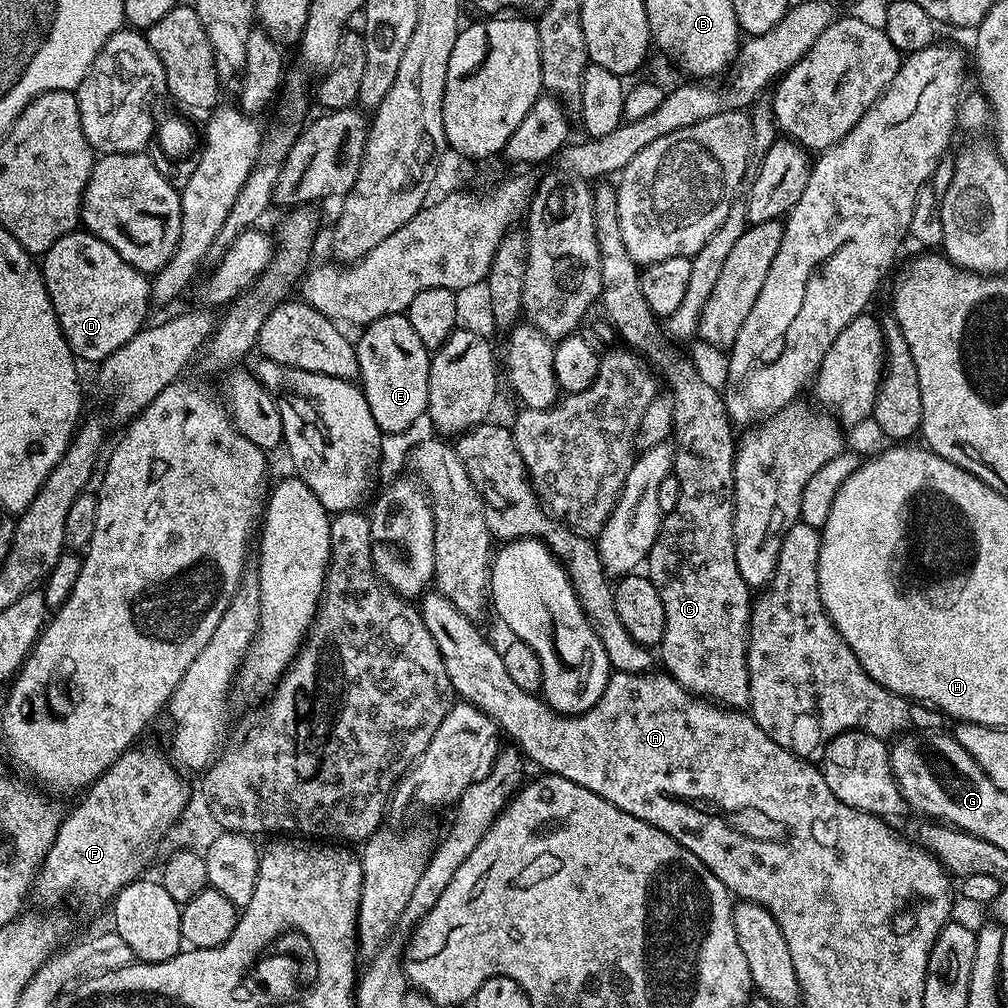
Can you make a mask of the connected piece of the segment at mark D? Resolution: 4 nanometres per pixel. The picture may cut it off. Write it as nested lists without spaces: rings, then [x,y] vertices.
[[[77,230],[58,238],[58,242],[54,242],[54,246],[43,253],[42,271],[54,314],[77,361],[103,362],[107,356],[114,354],[114,350],[126,346],[126,342],[130,342],[130,338],[134,338],[134,334],[145,327],[147,320],[144,319],[148,316],[148,304],[150,305],[149,277],[130,266],[130,262],[126,262],[126,258],[122,258],[122,254],[114,250],[114,246],[102,242],[102,238],[98,238],[93,232]]]

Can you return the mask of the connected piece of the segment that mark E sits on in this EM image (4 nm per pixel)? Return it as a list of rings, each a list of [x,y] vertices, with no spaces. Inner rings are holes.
[[[407,315],[378,318],[355,341],[360,374],[359,387],[378,422],[381,433],[404,432],[428,410],[428,361],[430,350],[418,338]]]

